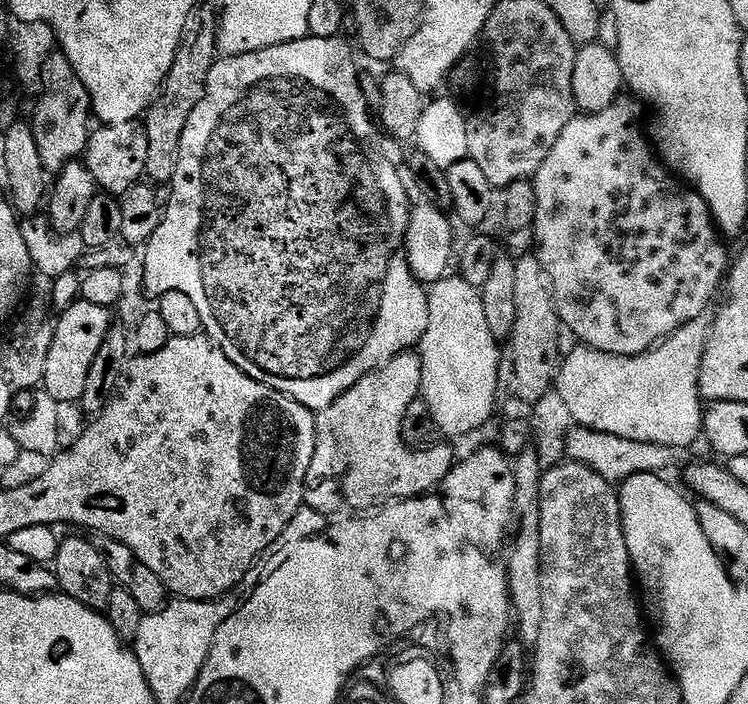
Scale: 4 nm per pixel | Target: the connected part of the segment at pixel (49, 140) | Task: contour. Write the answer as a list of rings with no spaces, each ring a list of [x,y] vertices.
[[[59,50],[45,59],[41,82],[43,91],[39,93],[40,101],[36,104],[36,113],[30,117],[30,123],[34,130],[34,142],[38,142],[38,155],[42,158],[42,166],[46,166],[50,174],[59,174],[71,160],[80,160],[88,148],[88,116],[90,120],[93,115],[92,100],[82,78],[78,78],[70,62]]]

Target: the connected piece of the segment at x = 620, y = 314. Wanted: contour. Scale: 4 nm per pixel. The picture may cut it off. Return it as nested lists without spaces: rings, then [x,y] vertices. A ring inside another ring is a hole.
[[[621,98],[610,106],[606,106],[606,110],[601,112],[573,116],[566,130],[558,134],[558,142],[554,142],[554,150],[546,154],[546,162],[542,162],[542,166],[534,177],[537,192],[537,216],[534,225],[536,256],[534,260],[542,266],[542,270],[546,270],[550,278],[561,325],[567,331],[569,328],[580,339],[577,341],[581,345],[615,356],[637,356],[648,352],[660,341],[674,335],[682,326],[701,319],[705,315],[704,311],[711,306],[716,291],[719,288],[721,291],[730,267],[728,248],[723,244],[725,241],[722,239],[720,229],[716,226],[716,220],[712,217],[708,204],[694,190],[690,190],[689,185],[677,179],[654,151],[646,135],[645,125],[644,128],[640,125],[641,105],[635,99],[632,100]],[[636,188],[660,188],[660,212],[636,212]]]

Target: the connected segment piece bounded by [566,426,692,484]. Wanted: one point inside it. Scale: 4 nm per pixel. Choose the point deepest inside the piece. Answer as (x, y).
(616, 459)

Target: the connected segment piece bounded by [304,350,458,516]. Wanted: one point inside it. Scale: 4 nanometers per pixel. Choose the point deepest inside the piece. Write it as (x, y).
(361, 462)

